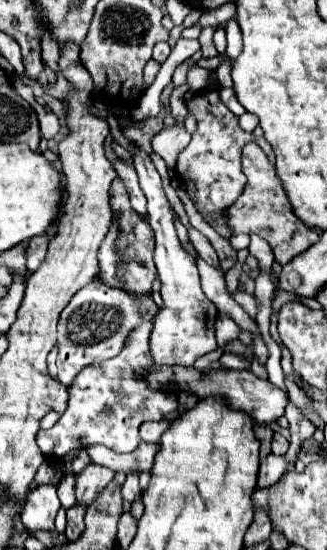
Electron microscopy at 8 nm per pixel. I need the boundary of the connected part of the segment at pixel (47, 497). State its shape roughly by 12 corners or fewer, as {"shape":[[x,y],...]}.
{"shape":[[54,485],[34,487],[20,519],[32,533],[54,531]]}

